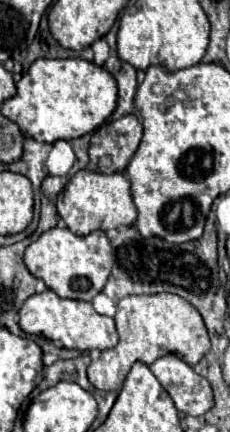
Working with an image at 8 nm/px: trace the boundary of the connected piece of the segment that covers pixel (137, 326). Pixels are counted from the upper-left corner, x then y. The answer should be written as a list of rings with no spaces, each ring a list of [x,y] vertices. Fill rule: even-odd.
[[[174,293],[128,295],[118,301],[114,321],[120,335],[118,345],[114,349],[102,351],[98,361],[88,365],[88,379],[100,391],[120,391],[130,367],[136,361],[150,365],[158,357],[174,353],[188,365],[196,365],[210,351],[210,339],[202,315],[186,299],[180,299]]]

